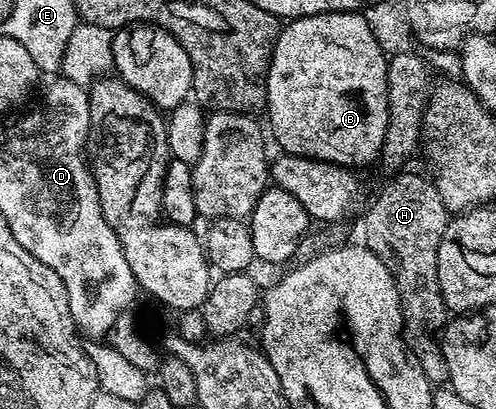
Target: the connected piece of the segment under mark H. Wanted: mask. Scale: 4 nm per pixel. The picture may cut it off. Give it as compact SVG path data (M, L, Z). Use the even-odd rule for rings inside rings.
M408 173L397 174L400 176L386 184L380 196L369 205L364 215L362 243L379 257L394 277L404 318L404 340L418 365L422 365L422 373L426 373L429 383L444 385L448 383L448 370L440 338L450 312L438 281L438 249L450 212L431 178L404 174Z

